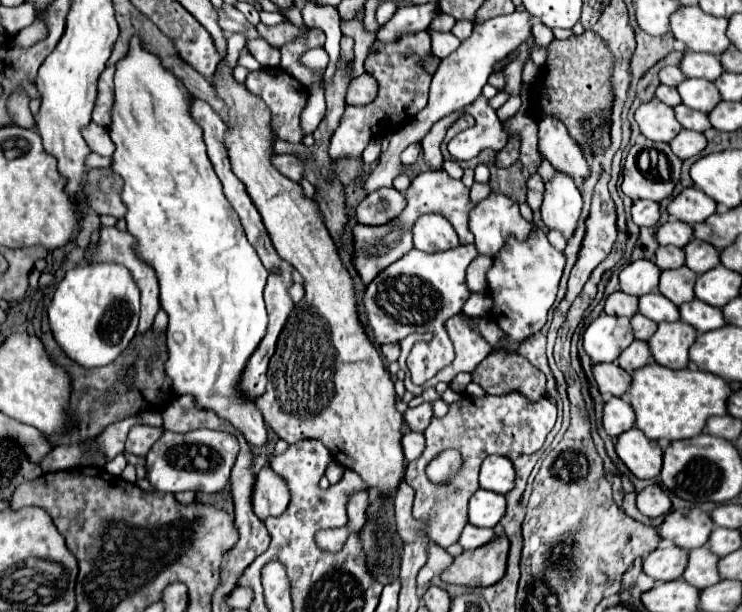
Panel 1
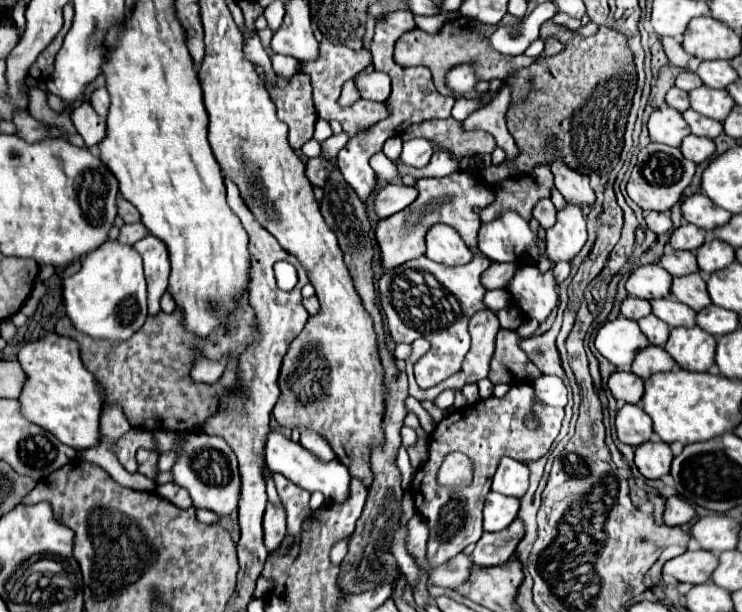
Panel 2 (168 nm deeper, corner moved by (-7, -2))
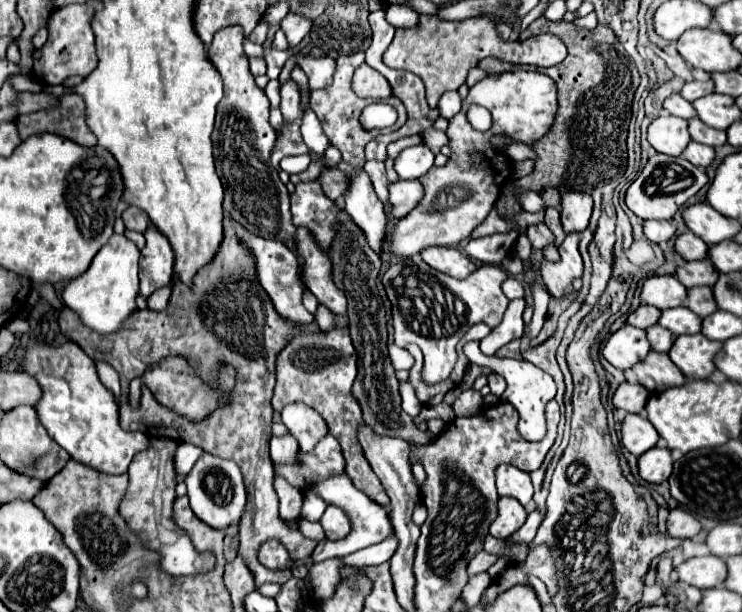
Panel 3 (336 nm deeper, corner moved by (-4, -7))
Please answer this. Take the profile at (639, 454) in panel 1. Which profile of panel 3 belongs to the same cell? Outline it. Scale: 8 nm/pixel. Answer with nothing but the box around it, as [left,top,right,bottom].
[639,447,673,483]

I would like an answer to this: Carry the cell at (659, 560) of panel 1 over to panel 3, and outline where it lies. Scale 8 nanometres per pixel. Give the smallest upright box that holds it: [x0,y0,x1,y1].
[675,555,725,589]

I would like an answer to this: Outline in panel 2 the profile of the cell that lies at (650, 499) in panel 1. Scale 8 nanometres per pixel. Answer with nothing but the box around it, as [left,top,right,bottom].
[664,496,696,526]

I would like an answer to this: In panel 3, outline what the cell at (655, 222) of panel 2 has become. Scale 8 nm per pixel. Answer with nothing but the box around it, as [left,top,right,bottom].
[643,221,675,243]

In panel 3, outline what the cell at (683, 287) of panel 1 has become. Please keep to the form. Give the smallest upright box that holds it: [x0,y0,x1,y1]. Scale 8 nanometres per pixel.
[685,287,717,317]

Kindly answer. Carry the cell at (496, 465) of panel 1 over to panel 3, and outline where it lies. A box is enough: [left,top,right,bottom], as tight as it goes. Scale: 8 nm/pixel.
[495,465,533,505]

